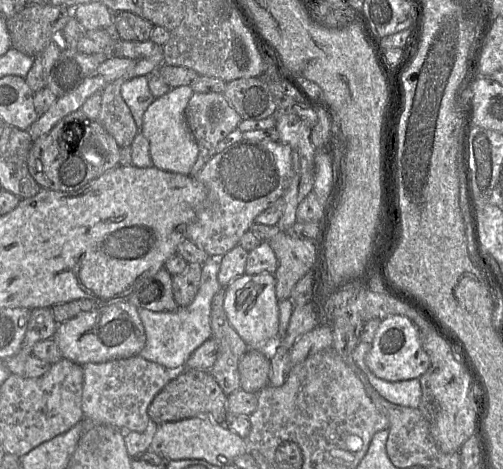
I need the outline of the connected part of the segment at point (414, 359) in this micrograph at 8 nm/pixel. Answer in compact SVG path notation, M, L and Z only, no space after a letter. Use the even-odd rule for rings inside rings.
M391 315L381 321L365 362L375 376L386 381L419 378L430 367L430 359L422 346L418 327L403 315Z

